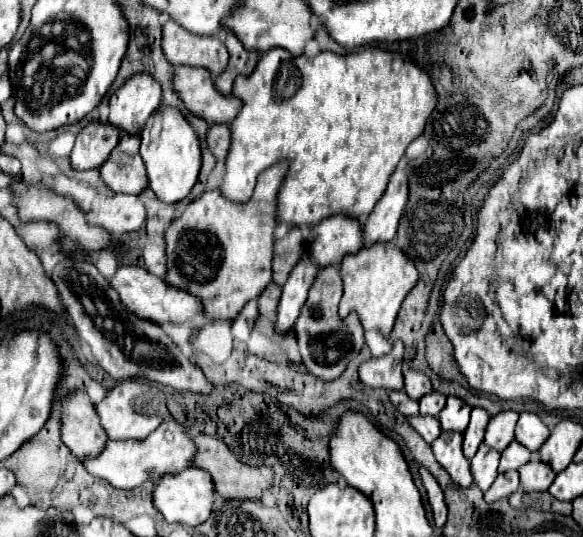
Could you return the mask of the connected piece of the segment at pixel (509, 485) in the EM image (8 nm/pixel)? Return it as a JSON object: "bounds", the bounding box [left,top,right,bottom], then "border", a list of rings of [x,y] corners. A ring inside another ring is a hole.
{"bounds":[484,470,520,502],"border":[[[510,470],[510,472],[502,472],[498,474],[496,482],[484,492],[484,500],[486,502],[496,502],[500,498],[506,498],[510,496],[512,492],[516,492],[520,486],[520,476],[516,470]]]}

